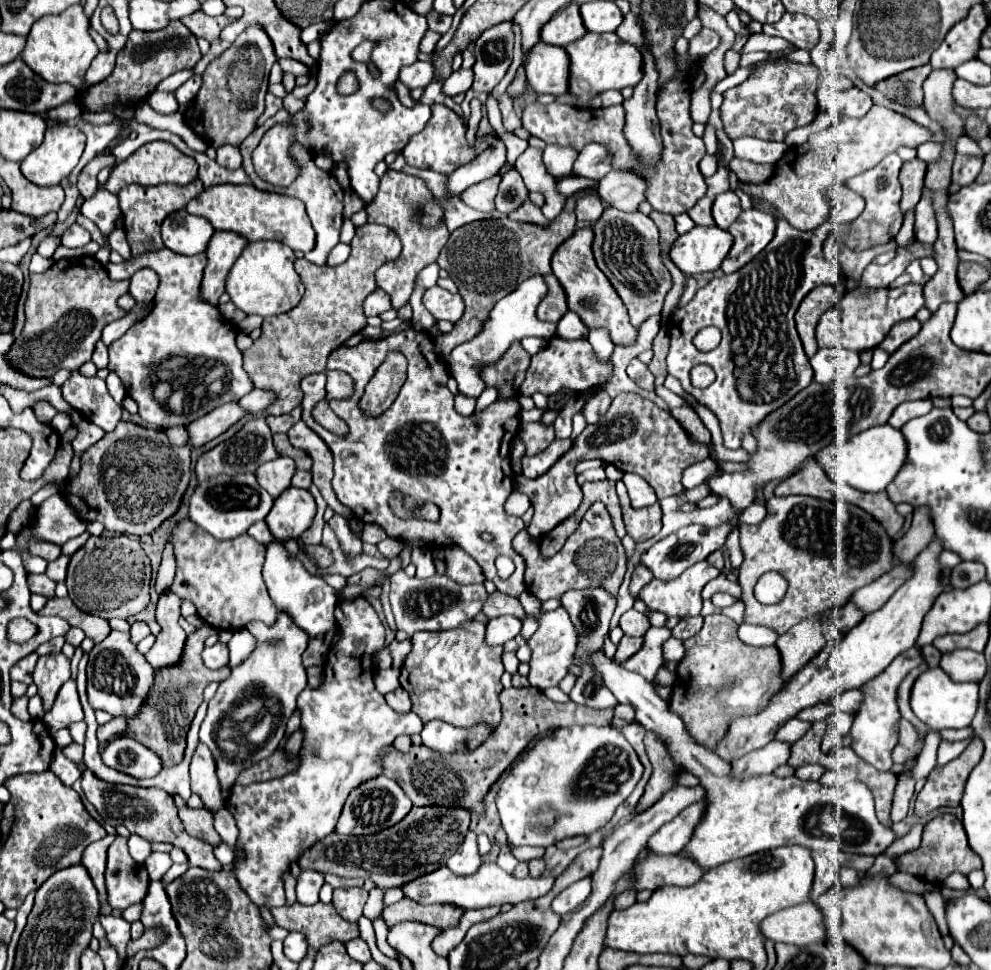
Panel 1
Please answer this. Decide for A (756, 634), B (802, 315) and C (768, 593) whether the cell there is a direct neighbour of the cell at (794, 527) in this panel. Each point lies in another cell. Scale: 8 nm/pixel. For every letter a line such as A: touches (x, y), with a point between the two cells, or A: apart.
A: touches (763, 625)
B: apart
C: touches (777, 600)

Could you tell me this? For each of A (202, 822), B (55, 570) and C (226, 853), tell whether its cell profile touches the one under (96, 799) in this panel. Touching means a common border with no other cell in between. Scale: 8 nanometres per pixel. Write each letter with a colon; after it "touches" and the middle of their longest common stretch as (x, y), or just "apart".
A: touches (185, 828)
B: apart
C: touches (216, 857)

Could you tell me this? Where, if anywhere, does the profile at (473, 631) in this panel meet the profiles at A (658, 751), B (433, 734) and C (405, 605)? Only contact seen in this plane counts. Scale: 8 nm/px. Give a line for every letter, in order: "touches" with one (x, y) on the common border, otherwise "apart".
A: apart
B: touches (461, 726)
C: touches (444, 629)

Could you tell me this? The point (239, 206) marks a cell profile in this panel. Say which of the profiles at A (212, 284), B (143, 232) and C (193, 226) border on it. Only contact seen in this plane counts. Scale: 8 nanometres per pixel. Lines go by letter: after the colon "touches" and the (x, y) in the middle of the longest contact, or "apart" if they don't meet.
A: touches (235, 233)
B: touches (193, 198)
C: touches (201, 218)

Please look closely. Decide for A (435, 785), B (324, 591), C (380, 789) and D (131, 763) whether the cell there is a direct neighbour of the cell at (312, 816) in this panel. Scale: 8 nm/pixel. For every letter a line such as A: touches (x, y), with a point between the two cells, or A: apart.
A: touches (382, 758)
B: touches (334, 616)
C: touches (350, 794)
D: apart

